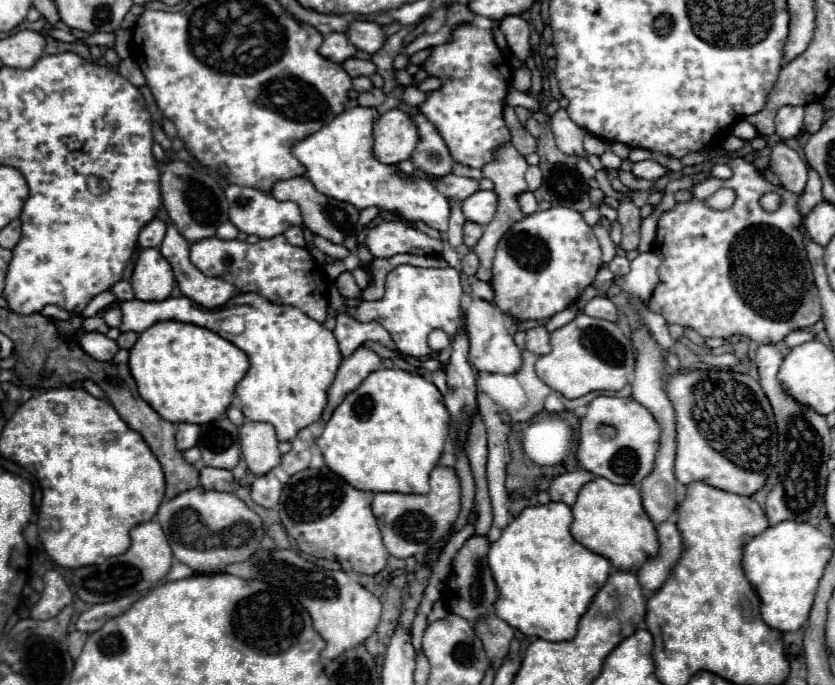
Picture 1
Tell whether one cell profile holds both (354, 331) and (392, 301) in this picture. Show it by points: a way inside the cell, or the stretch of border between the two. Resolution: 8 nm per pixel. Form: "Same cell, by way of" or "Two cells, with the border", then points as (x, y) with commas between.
Two cells, with the border (345, 310), (351, 318), (359, 322), (378, 322), (381, 324), (391, 335), (397, 350)

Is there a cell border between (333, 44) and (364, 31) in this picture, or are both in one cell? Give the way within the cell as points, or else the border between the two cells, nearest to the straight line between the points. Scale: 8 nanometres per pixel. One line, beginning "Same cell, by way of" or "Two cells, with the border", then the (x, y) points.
Two cells, with the border (344, 33), (347, 35), (347, 38), (349, 38), (349, 40), (353, 43), (353, 46), (356, 46), (358, 49)

